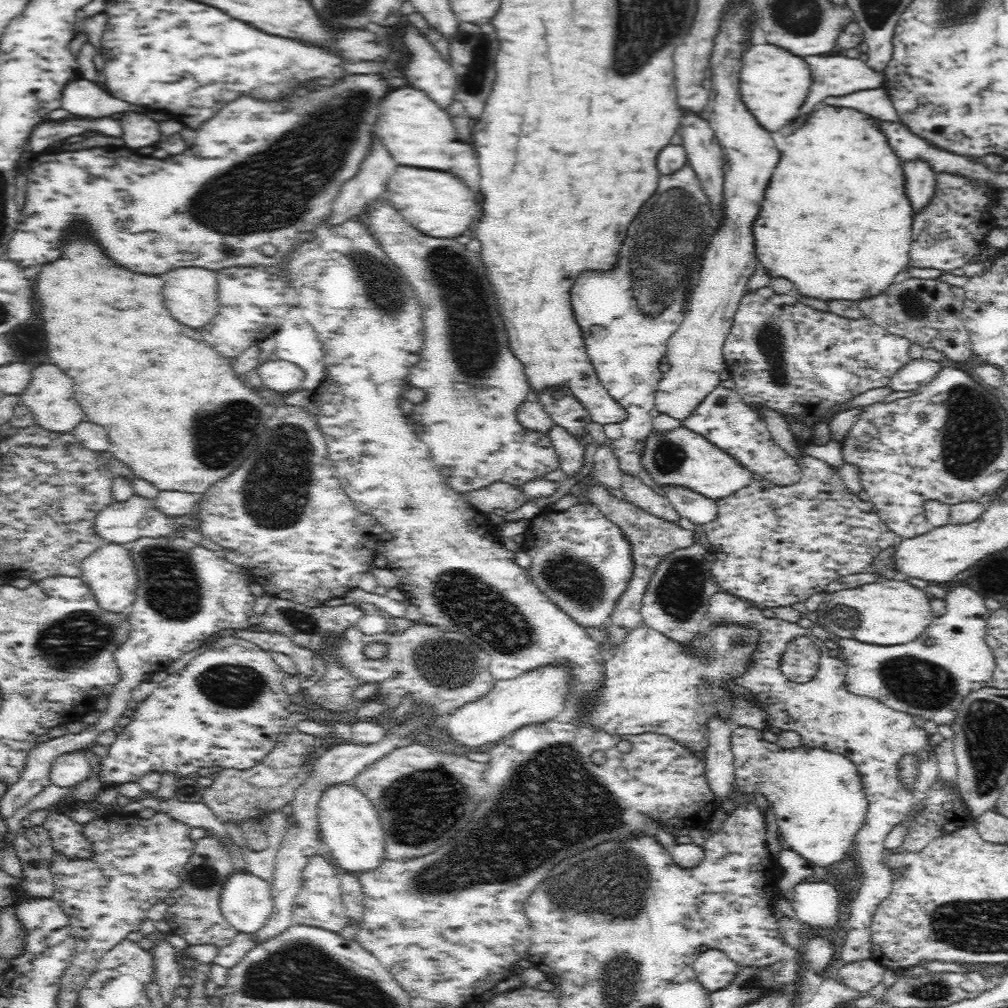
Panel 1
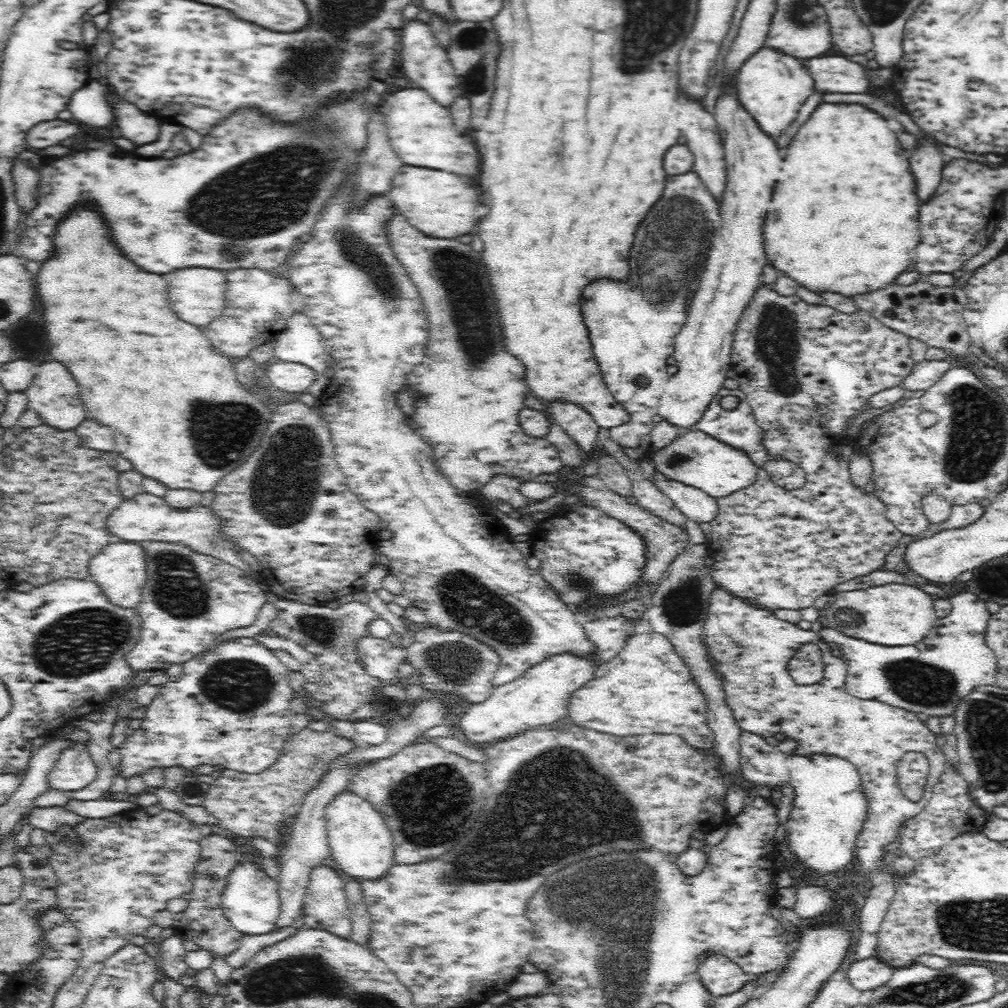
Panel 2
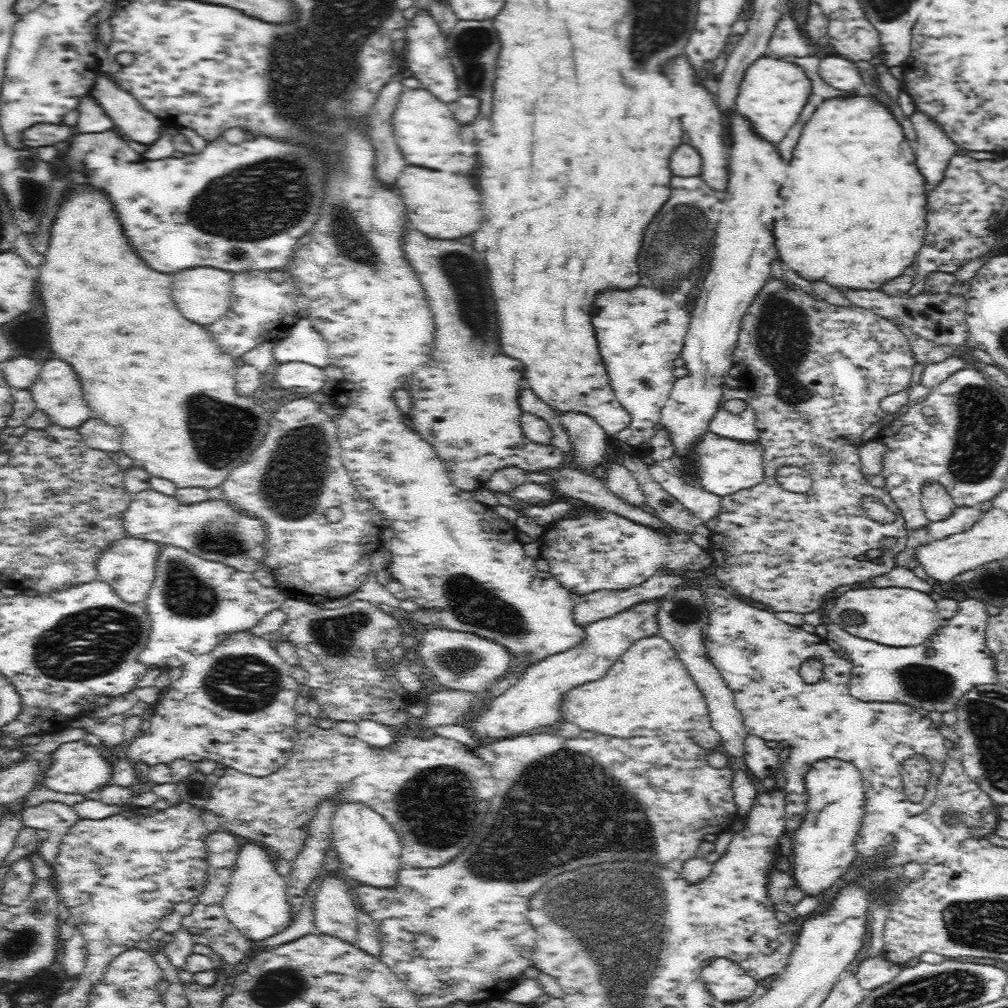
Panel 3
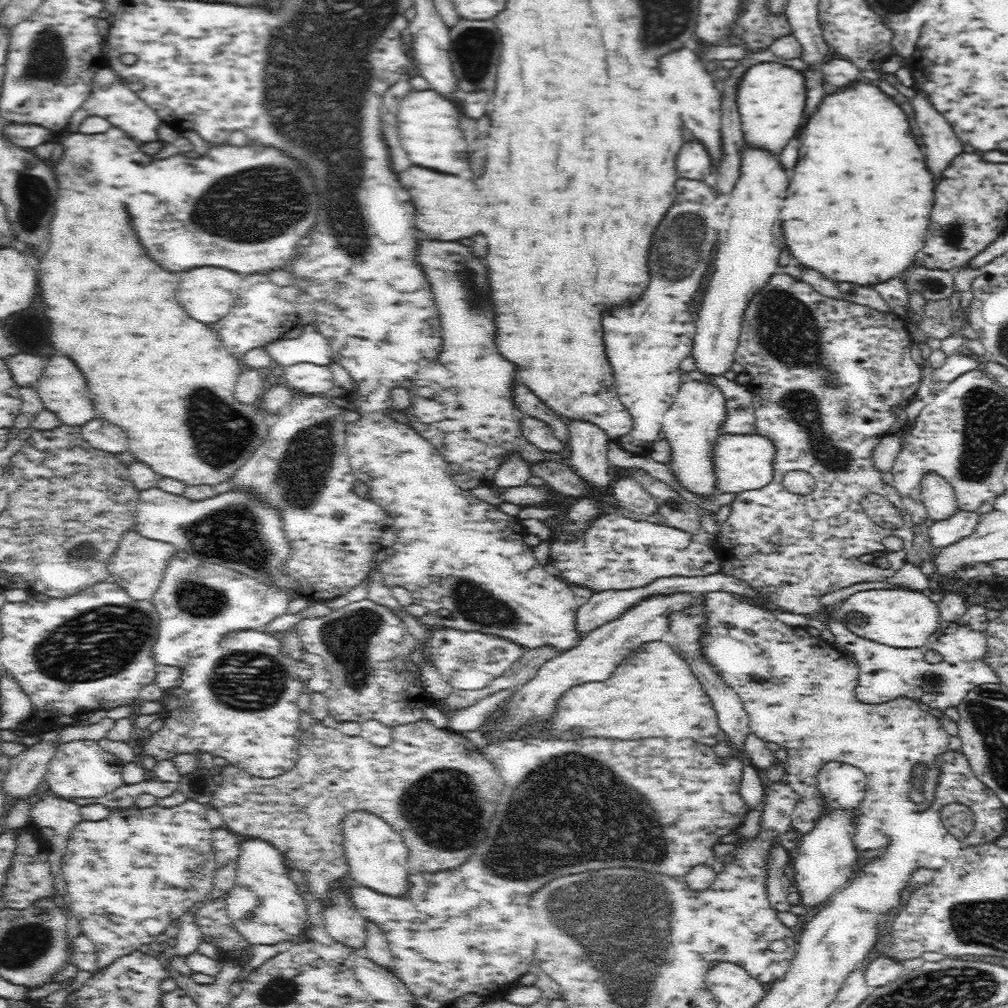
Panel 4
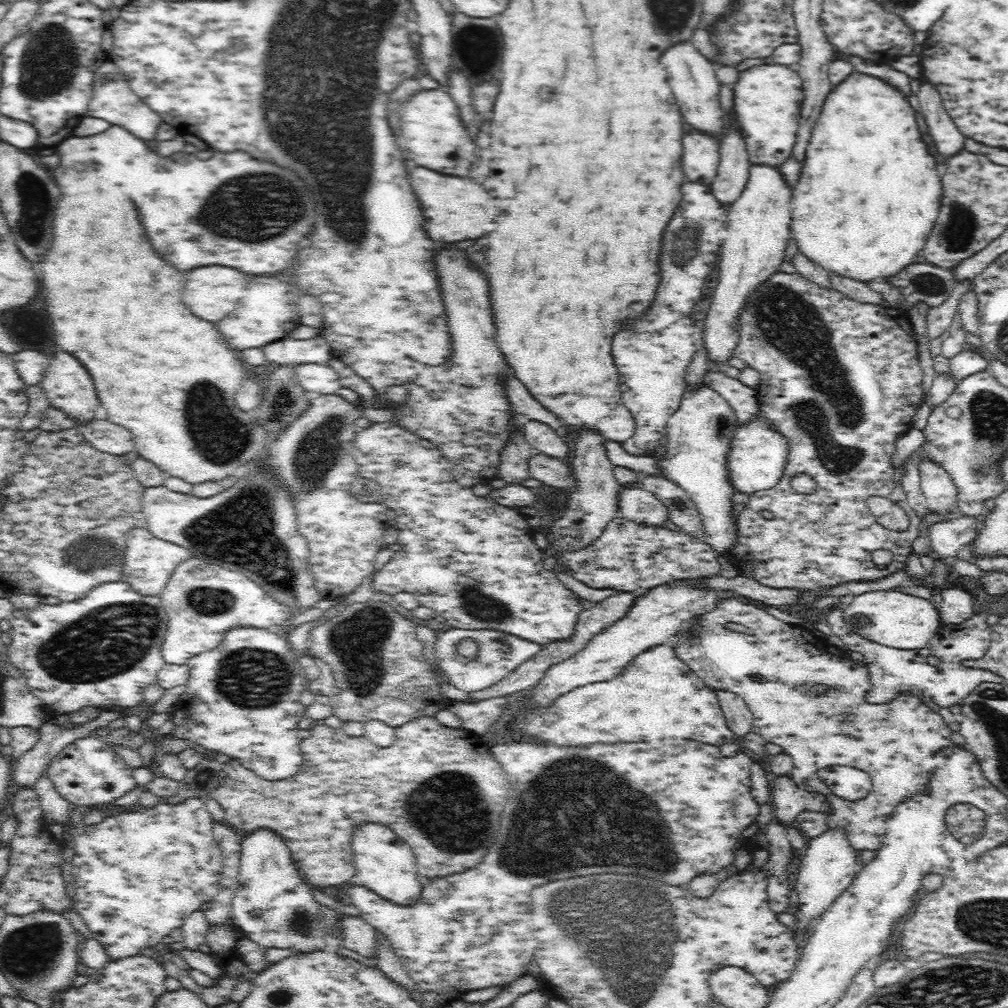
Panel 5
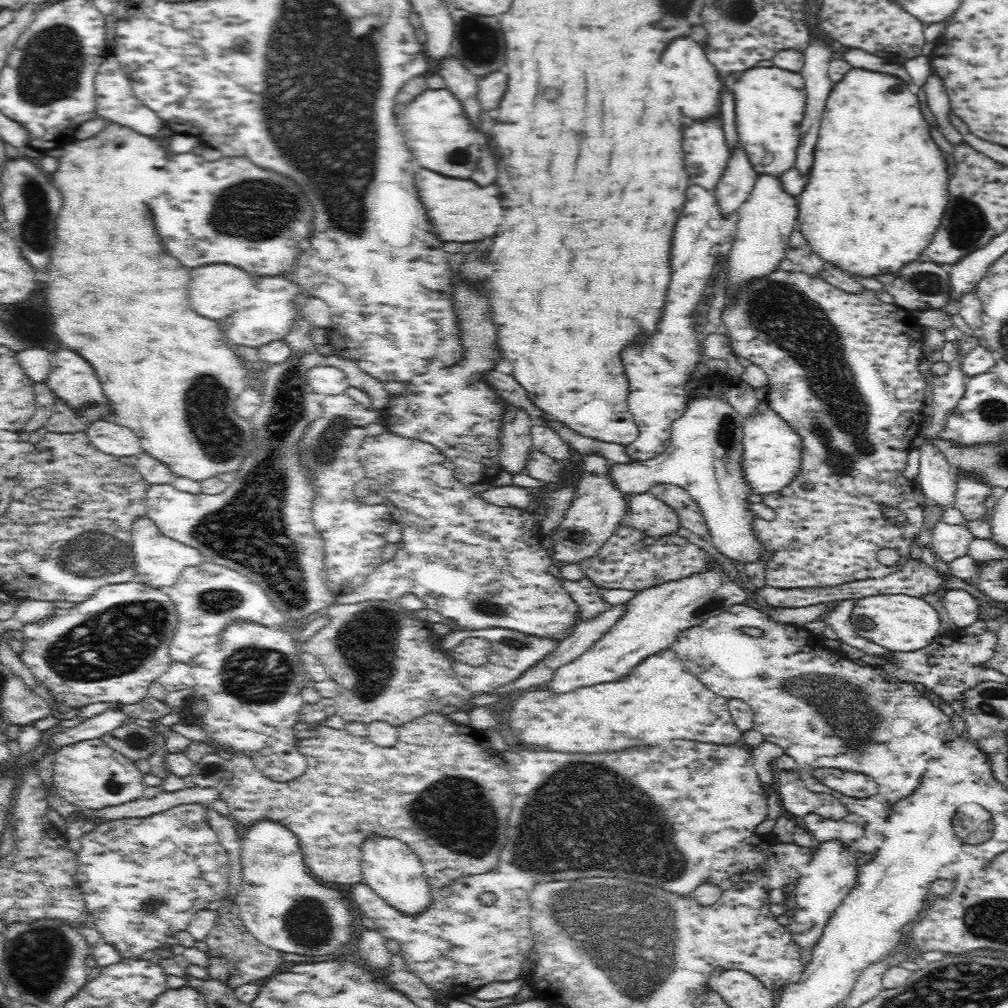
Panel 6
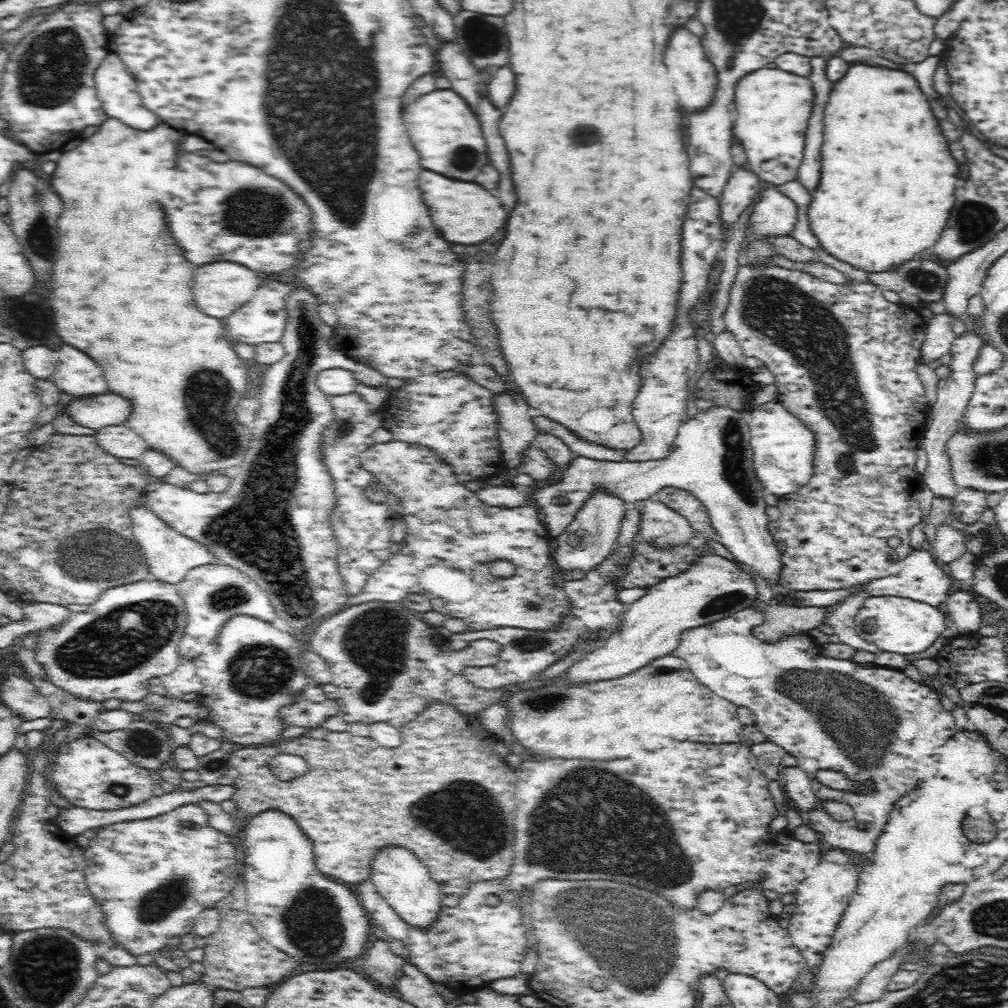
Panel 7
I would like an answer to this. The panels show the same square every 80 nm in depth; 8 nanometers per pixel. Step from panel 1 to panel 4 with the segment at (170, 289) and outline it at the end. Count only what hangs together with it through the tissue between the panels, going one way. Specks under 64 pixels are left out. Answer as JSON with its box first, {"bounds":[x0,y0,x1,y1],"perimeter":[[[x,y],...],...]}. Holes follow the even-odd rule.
{"bounds":[176,267,240,325],"perimeter":[[[194,267],[192,270],[180,274],[176,298],[190,318],[209,325],[228,314],[235,300],[236,291],[239,290],[240,278],[240,274],[228,272],[224,268]]]}

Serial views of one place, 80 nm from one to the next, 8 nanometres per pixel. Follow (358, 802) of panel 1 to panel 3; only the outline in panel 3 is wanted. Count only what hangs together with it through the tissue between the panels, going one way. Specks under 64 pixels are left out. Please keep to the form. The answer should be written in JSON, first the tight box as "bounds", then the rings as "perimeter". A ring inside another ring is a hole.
{"bounds":[331,800,401,885],"perimeter":[[[340,800],[333,808],[331,818],[331,845],[339,862],[340,873],[362,885],[393,885],[397,870],[401,867],[401,846],[398,835],[383,816],[360,801]]]}

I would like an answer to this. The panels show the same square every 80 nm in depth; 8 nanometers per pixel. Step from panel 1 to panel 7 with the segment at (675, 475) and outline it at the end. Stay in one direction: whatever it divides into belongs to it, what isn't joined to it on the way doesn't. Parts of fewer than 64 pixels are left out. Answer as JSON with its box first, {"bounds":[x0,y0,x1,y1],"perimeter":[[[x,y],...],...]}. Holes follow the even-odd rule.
{"bounds":[749,401,813,497],"perimeter":[[[777,401],[766,402],[749,413],[749,441],[753,474],[768,497],[798,490],[808,482],[813,459],[813,432],[788,414]]]}

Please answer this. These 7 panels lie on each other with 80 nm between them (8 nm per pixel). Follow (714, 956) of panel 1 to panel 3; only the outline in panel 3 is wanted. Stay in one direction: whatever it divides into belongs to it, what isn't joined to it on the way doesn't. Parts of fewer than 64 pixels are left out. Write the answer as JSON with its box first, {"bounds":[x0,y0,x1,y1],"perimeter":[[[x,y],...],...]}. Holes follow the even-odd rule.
{"bounds":[700,957,758,1000],"perimeter":[[[712,957],[702,968],[700,978],[716,1000],[744,1000],[754,995],[758,982],[734,961]]]}

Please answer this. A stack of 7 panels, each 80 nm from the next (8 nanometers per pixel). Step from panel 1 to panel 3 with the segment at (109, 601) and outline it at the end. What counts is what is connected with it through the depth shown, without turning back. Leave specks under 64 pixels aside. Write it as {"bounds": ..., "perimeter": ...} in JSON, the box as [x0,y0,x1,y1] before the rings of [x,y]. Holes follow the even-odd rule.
{"bounds":[96,536,160,604],"perimeter":[[[129,536],[116,541],[101,552],[100,558],[96,560],[96,572],[98,572],[96,580],[107,584],[121,602],[136,604],[146,600],[149,586],[153,581],[153,564],[159,546],[160,543]]]}

